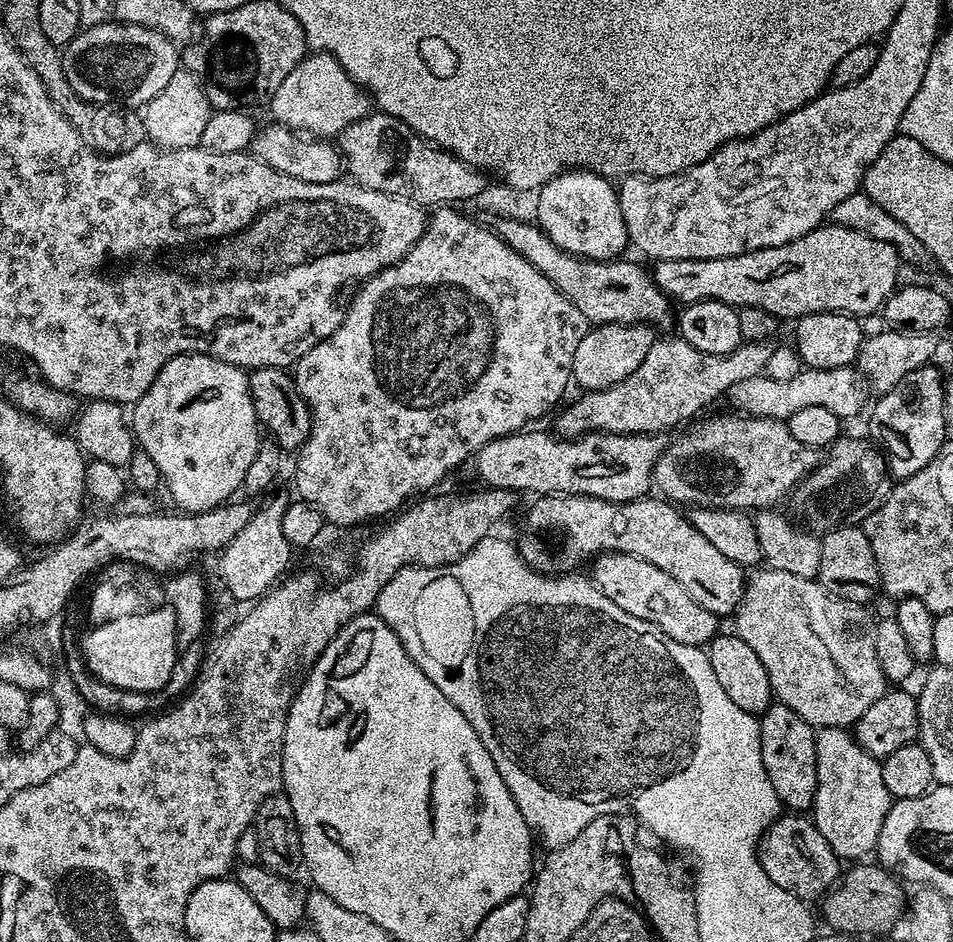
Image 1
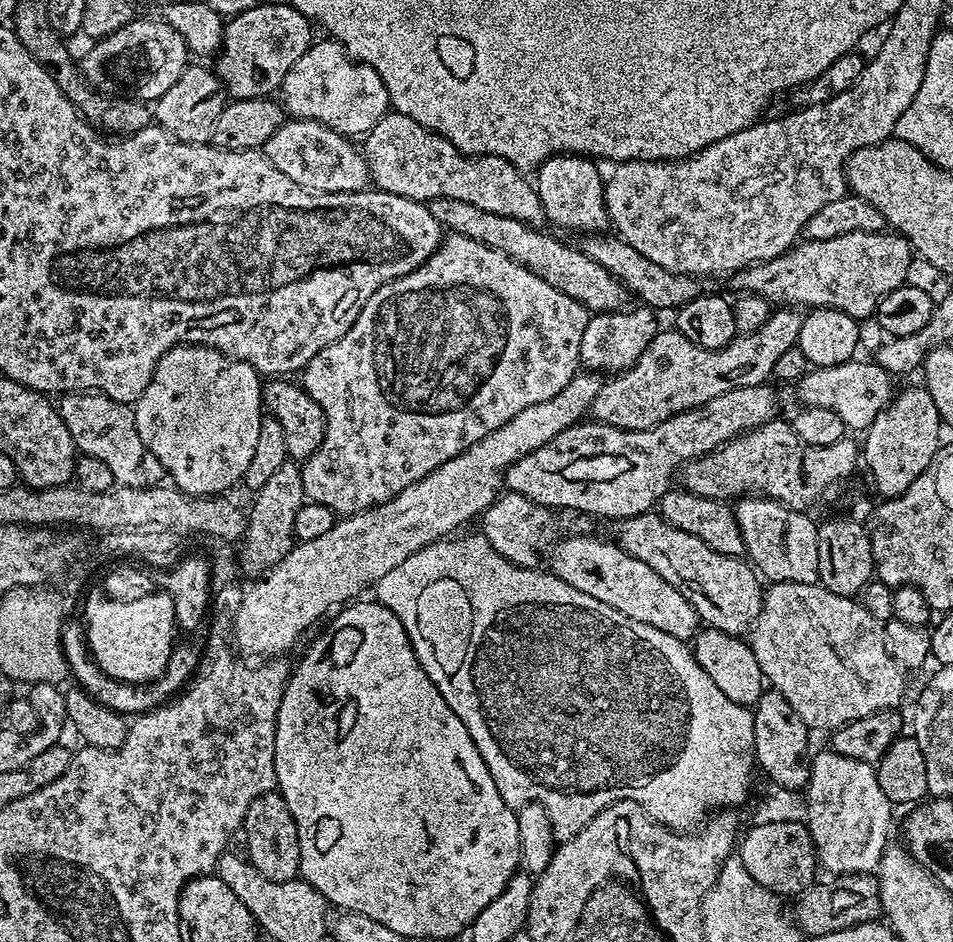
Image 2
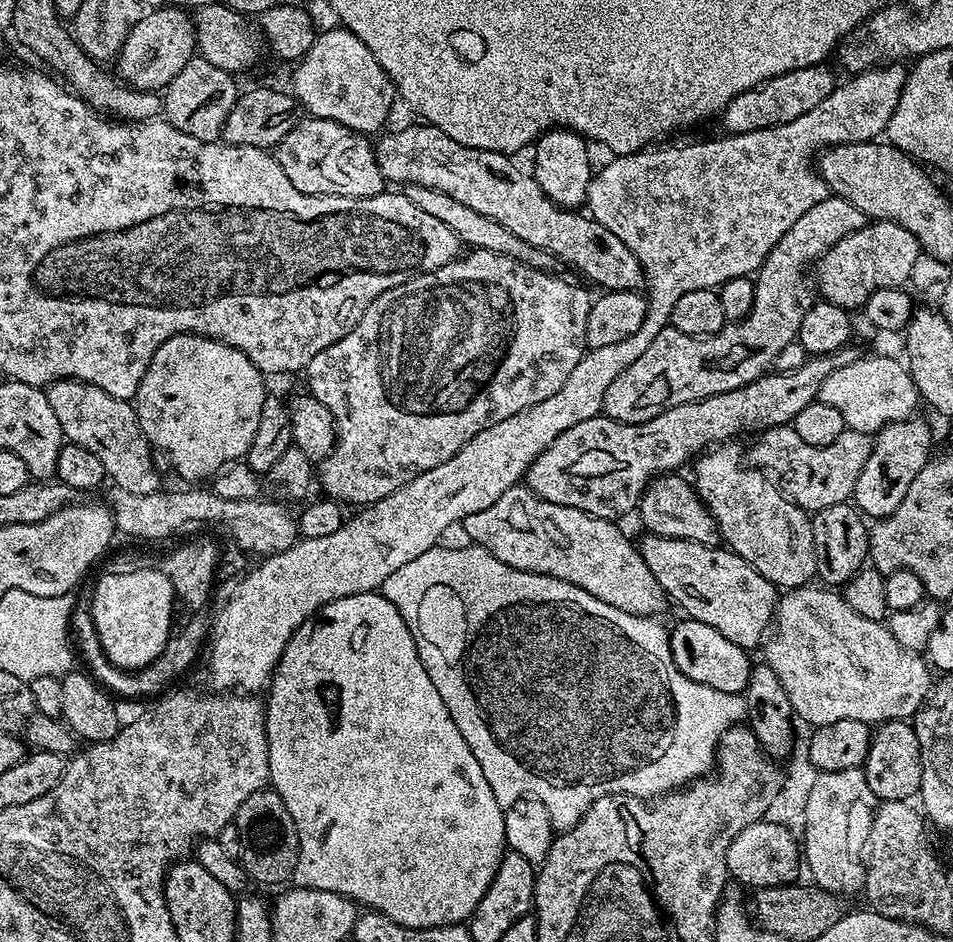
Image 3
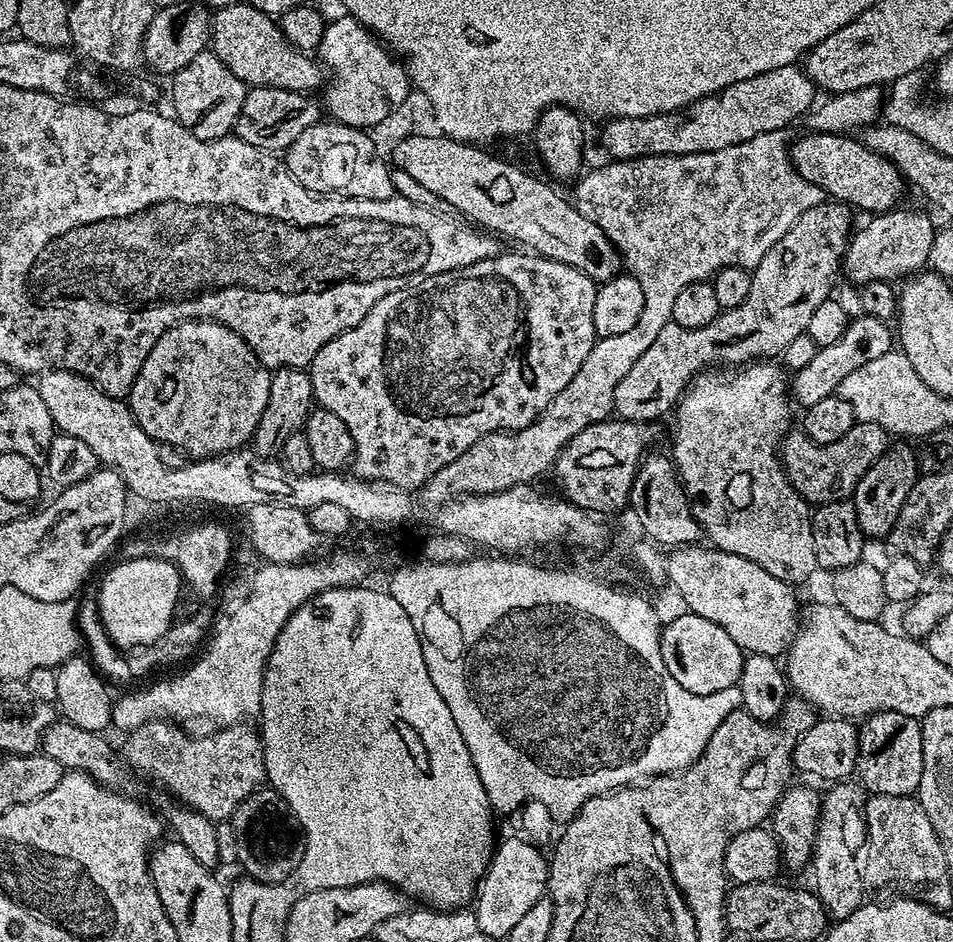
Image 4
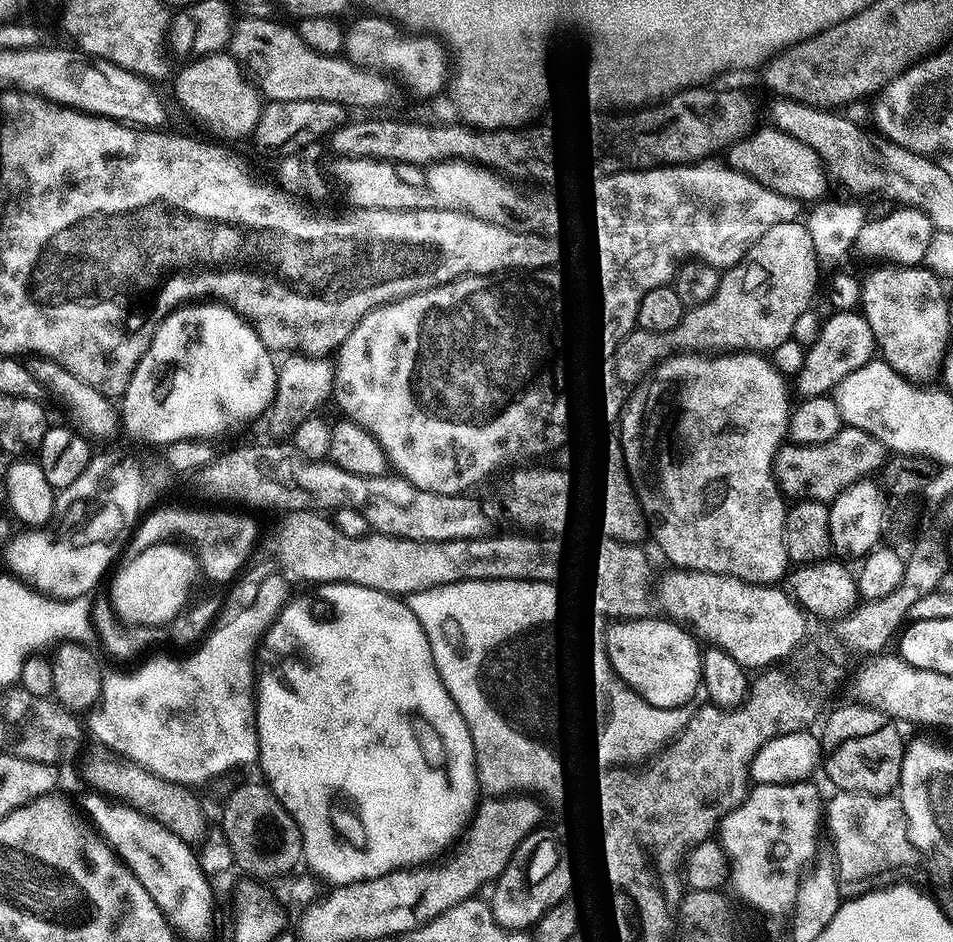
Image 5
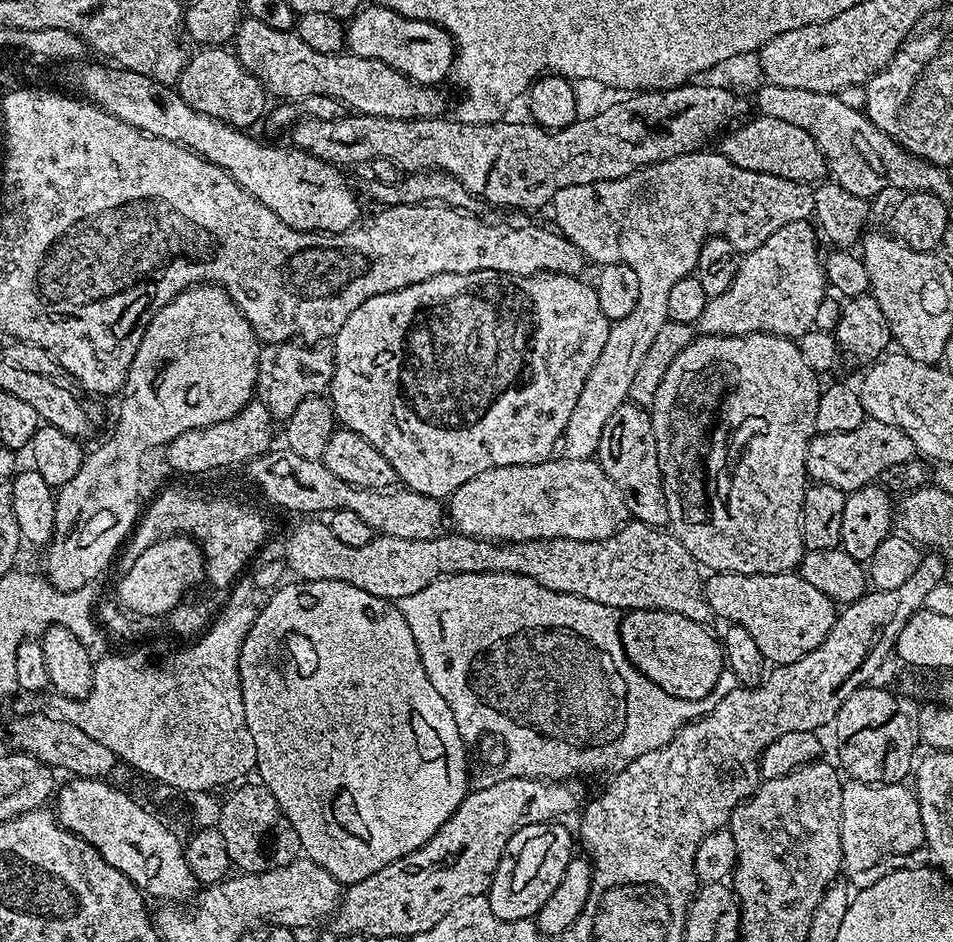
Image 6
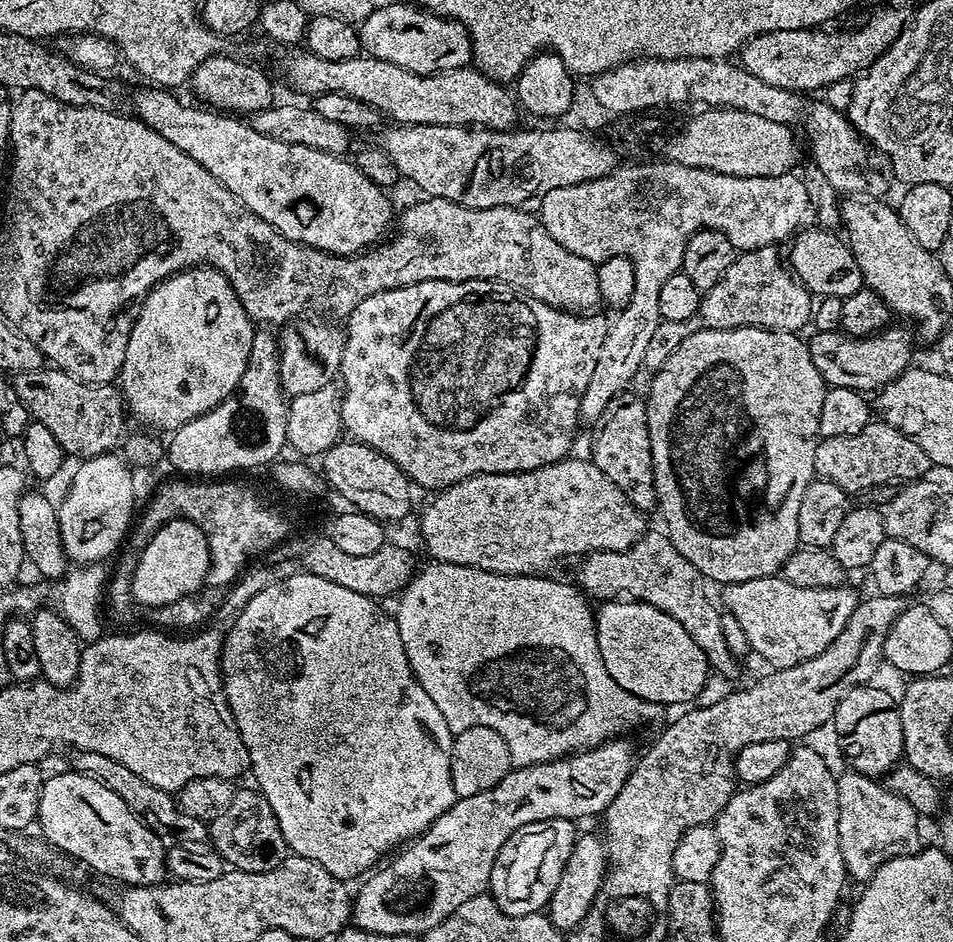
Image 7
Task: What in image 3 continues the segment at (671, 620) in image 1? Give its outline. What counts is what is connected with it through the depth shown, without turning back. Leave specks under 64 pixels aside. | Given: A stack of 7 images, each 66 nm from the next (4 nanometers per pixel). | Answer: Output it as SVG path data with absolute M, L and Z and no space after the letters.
M527 486L506 490L492 506L470 514L462 523L475 547L485 548L514 570L553 576L628 614L655 617L666 605L664 591L658 578L650 574L639 547L624 537L620 526L570 506L546 502Z

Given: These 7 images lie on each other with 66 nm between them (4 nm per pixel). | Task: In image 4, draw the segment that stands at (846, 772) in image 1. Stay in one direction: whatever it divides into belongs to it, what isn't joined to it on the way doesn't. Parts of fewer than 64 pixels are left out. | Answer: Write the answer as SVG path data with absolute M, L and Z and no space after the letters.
M836 782L831 785L828 793L823 793L820 806L820 820L816 823L816 846L812 850L810 872L816 875L814 891L819 896L824 907L837 921L842 921L856 908L859 908L866 895L865 885L862 883L862 868L856 864L856 855L861 855L866 841L865 801L866 792L856 782Z

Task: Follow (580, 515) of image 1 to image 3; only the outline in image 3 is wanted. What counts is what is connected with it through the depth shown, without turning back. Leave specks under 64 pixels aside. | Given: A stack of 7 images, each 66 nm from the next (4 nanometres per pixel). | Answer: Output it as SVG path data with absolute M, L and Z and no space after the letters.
M651 534L645 537L644 541L639 541L638 547L650 574L658 578L665 597L669 601L677 600L684 607L685 614L692 616L688 618L695 623L705 624L718 630L722 638L734 642L739 648L745 650L752 650L756 643L759 645L765 639L764 631L767 628L769 631L776 614L778 589L767 581L750 562L724 546L712 547L682 538L660 537Z

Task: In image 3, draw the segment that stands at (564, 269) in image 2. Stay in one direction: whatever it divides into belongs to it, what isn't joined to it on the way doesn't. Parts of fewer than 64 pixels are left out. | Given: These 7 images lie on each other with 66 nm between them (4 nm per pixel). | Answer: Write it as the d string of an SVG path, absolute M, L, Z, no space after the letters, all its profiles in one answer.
M407 184L403 187L402 194L410 198L410 202L414 202L420 210L426 214L433 215L438 222L443 222L453 230L463 245L467 247L490 250L491 253L502 254L514 258L518 262L522 262L531 268L537 268L543 272L552 272L557 267L558 261L556 257L551 256L546 250L538 250L534 246L530 246L530 242L522 242L522 238L518 238L518 234L510 234L510 230L501 223L496 222L492 218L486 218L484 214L479 214L476 210L471 210L470 206L465 206L462 202L457 202L448 194L442 194L430 187L422 187L417 184Z

